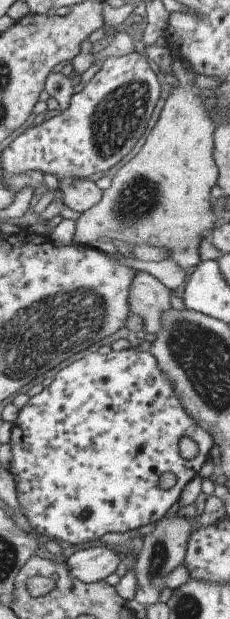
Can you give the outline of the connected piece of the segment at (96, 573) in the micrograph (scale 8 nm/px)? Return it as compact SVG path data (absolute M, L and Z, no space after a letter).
M91 547L68 555L65 563L76 579L91 584L114 573L120 561L116 554L104 547Z

